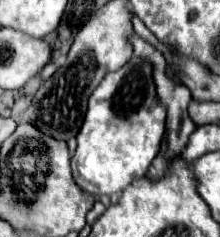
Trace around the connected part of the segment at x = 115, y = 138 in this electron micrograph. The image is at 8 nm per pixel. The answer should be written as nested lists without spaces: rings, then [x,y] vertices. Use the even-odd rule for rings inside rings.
[[[128,61],[126,67],[108,73],[94,89],[82,129],[78,131],[78,147],[72,157],[72,177],[76,185],[100,199],[102,195],[122,193],[136,179],[144,177],[160,151],[164,137],[166,109],[156,97],[150,65],[146,61]]]

